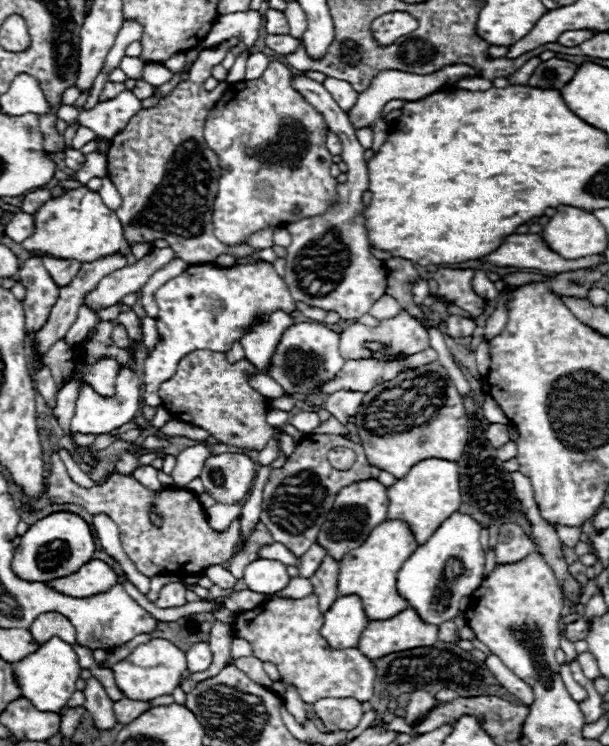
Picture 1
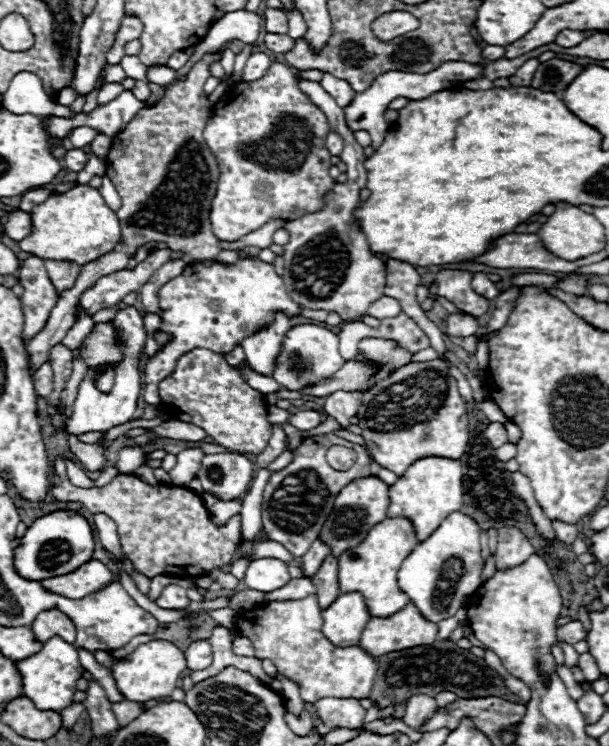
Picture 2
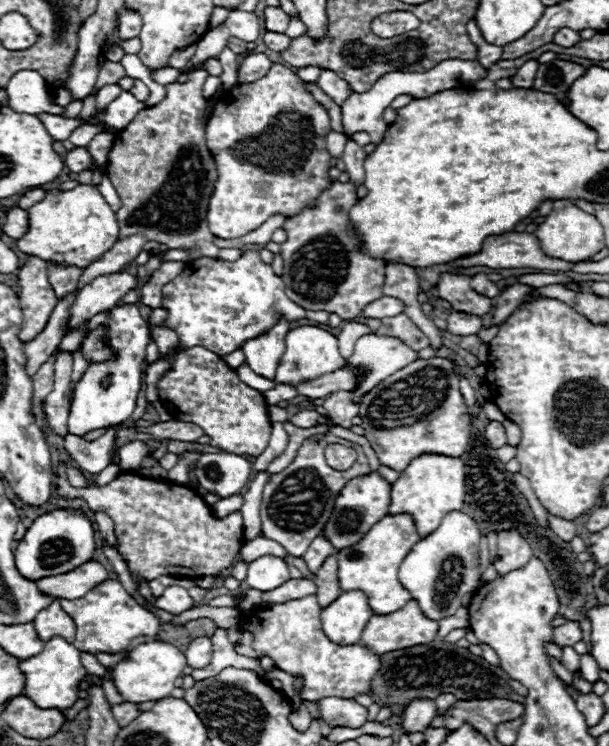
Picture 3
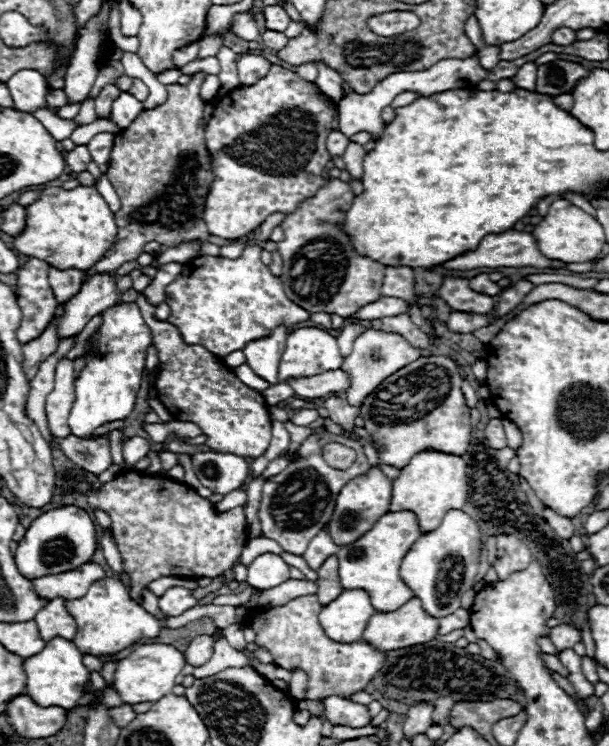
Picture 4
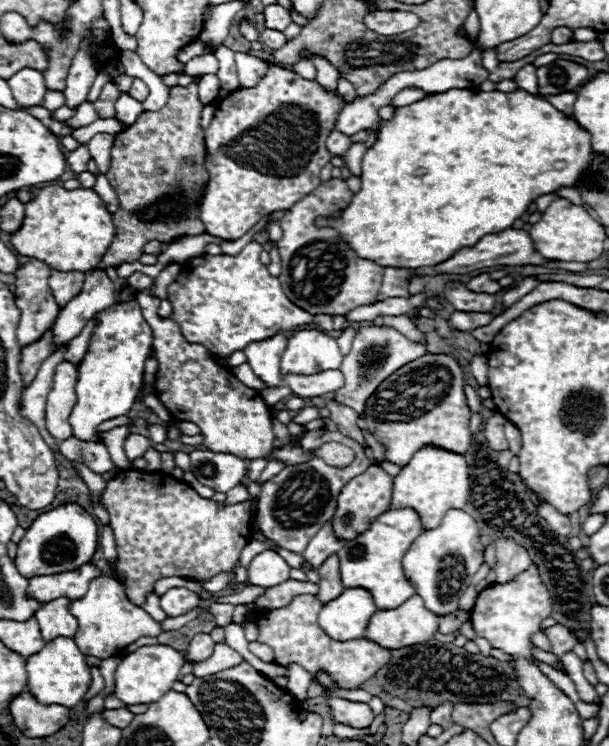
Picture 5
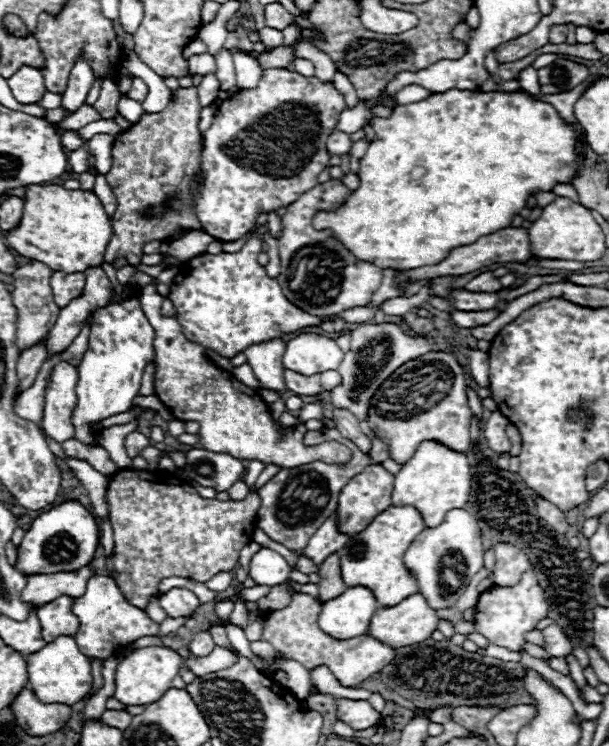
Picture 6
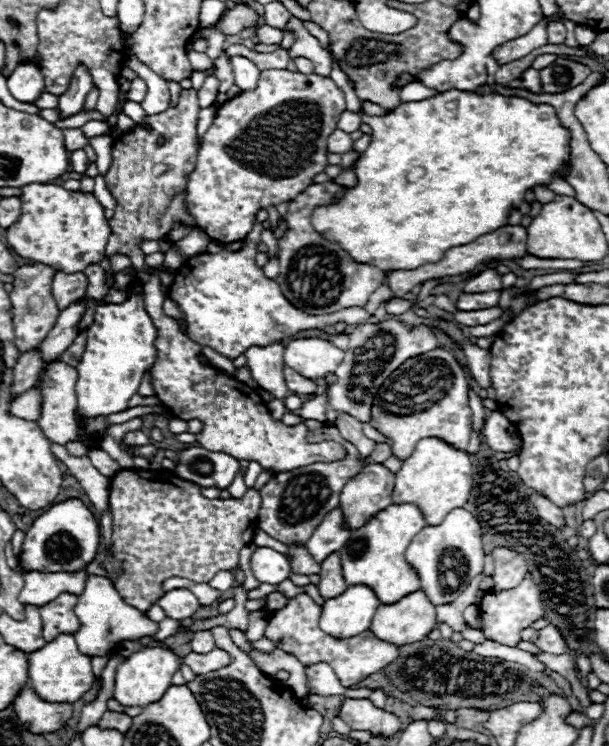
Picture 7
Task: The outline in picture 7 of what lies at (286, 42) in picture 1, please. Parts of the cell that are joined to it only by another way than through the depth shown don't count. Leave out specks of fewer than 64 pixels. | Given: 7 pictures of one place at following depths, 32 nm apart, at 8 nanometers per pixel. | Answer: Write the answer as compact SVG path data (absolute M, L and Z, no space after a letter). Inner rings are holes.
M258 26L256 28L256 36L262 44L280 44L282 42L282 32L278 28L272 26Z

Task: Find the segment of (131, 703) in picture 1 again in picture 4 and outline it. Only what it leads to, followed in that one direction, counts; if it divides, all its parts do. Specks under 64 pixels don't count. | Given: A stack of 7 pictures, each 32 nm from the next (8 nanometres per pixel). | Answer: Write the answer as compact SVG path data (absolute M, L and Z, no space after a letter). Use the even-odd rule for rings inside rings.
M124 704L124 706L120 706L120 708L110 708L110 718L112 718L112 722L114 722L118 728L128 726L128 724L134 720L134 716L136 716L136 712L132 710L130 704Z

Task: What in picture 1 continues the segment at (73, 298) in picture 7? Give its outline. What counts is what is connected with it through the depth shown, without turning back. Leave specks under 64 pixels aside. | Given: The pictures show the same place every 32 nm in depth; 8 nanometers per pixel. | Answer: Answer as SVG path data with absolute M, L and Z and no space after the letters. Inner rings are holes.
M42 258L42 260L58 288L68 286L74 280L74 274L78 274L80 270L80 262L76 260L56 260L56 258Z

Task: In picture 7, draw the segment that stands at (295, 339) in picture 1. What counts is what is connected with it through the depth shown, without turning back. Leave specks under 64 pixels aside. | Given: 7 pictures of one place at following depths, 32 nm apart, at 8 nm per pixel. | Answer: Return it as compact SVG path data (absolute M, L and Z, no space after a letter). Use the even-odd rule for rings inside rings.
M322 338L292 340L284 352L284 362L304 378L316 382L322 392L326 388L324 376L328 372L336 372L342 360L344 352Z

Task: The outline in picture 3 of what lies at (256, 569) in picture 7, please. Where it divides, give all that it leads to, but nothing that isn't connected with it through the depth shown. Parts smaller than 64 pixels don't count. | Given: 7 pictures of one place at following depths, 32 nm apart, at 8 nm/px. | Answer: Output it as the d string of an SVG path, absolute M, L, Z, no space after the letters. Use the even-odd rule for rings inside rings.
M260 556L248 564L248 574L246 574L244 582L248 584L248 588L266 592L266 590L274 590L274 588L282 586L288 580L290 580L288 564L282 558Z

